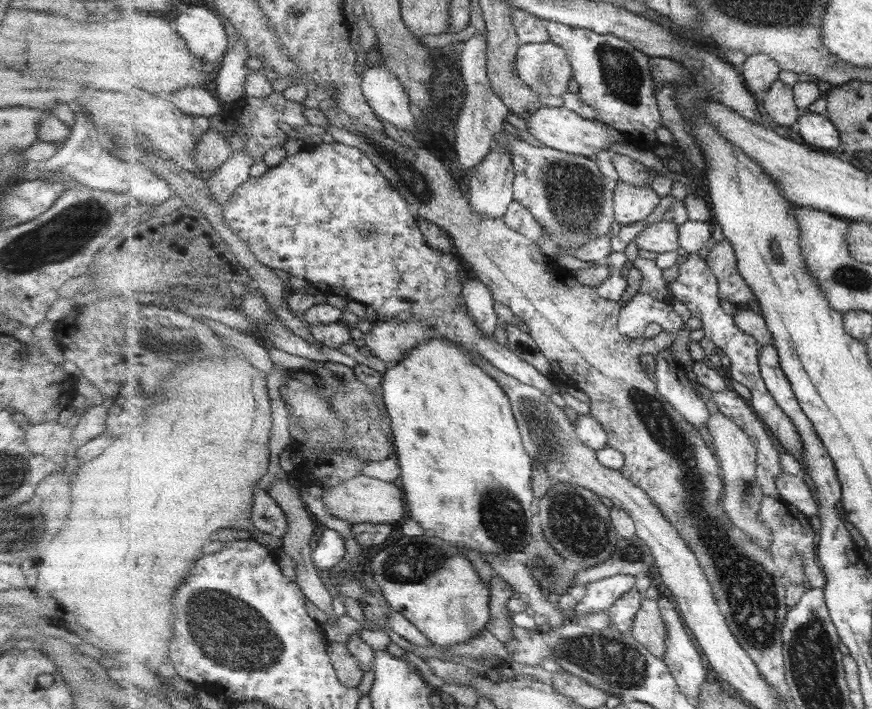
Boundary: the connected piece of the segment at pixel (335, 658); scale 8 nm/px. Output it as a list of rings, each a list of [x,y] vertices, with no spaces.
[[[329,642],[331,662],[338,674],[339,681],[348,688],[359,687],[366,674],[363,666],[359,664],[359,658],[351,654],[347,643]]]

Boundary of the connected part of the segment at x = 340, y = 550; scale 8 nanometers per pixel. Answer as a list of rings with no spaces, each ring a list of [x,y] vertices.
[[[326,528],[322,531],[317,548],[313,549],[313,563],[322,573],[335,568],[344,558],[347,552],[345,537],[337,530]]]

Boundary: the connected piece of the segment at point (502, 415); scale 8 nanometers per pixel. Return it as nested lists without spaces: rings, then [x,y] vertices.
[[[435,338],[418,345],[413,351],[405,355],[405,358],[395,366],[389,368],[384,373],[382,380],[384,403],[387,407],[394,430],[394,440],[396,446],[397,458],[401,466],[401,484],[405,493],[409,516],[413,520],[419,520],[423,528],[432,532],[433,536],[451,542],[451,546],[459,548],[462,552],[465,550],[477,550],[484,554],[505,554],[505,552],[521,552],[527,544],[533,542],[533,532],[531,532],[531,518],[536,513],[537,492],[533,486],[534,461],[527,452],[526,445],[522,439],[518,420],[514,414],[514,409],[505,390],[498,380],[481,365],[475,361],[471,353],[467,353],[459,346],[449,343],[448,341]]]

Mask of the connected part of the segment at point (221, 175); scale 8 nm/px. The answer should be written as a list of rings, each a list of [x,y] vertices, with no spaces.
[[[245,150],[234,151],[233,156],[214,171],[207,180],[209,193],[213,200],[221,206],[225,205],[237,188],[252,177],[251,169],[255,163],[257,160],[245,154]]]

